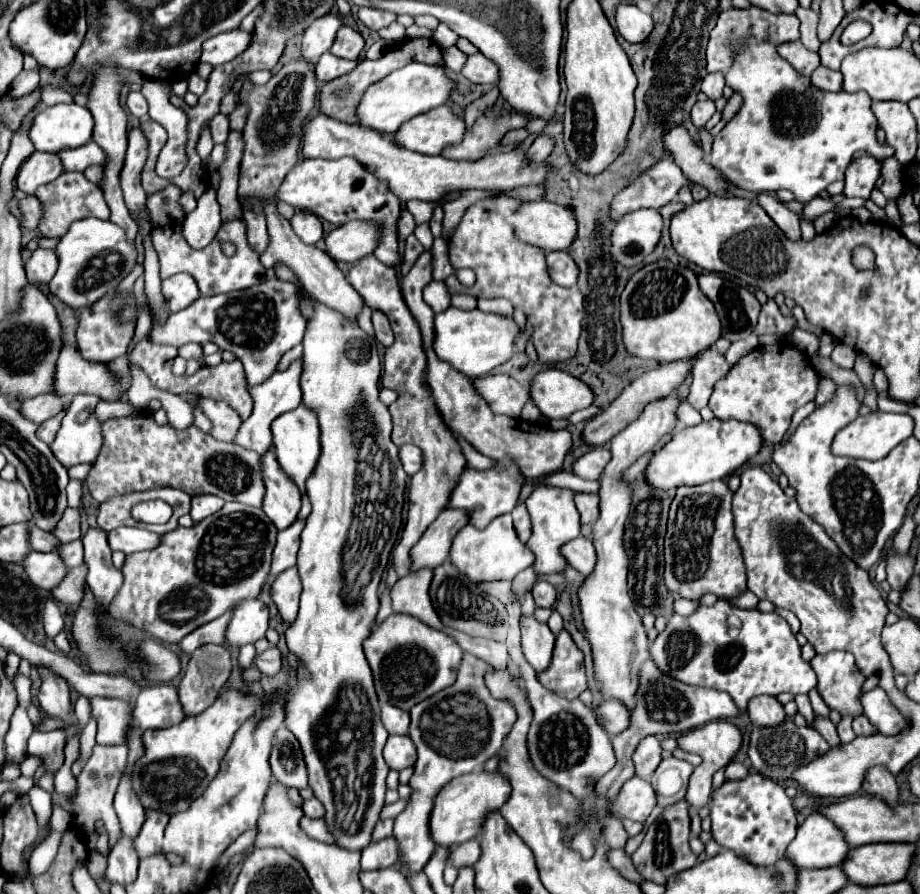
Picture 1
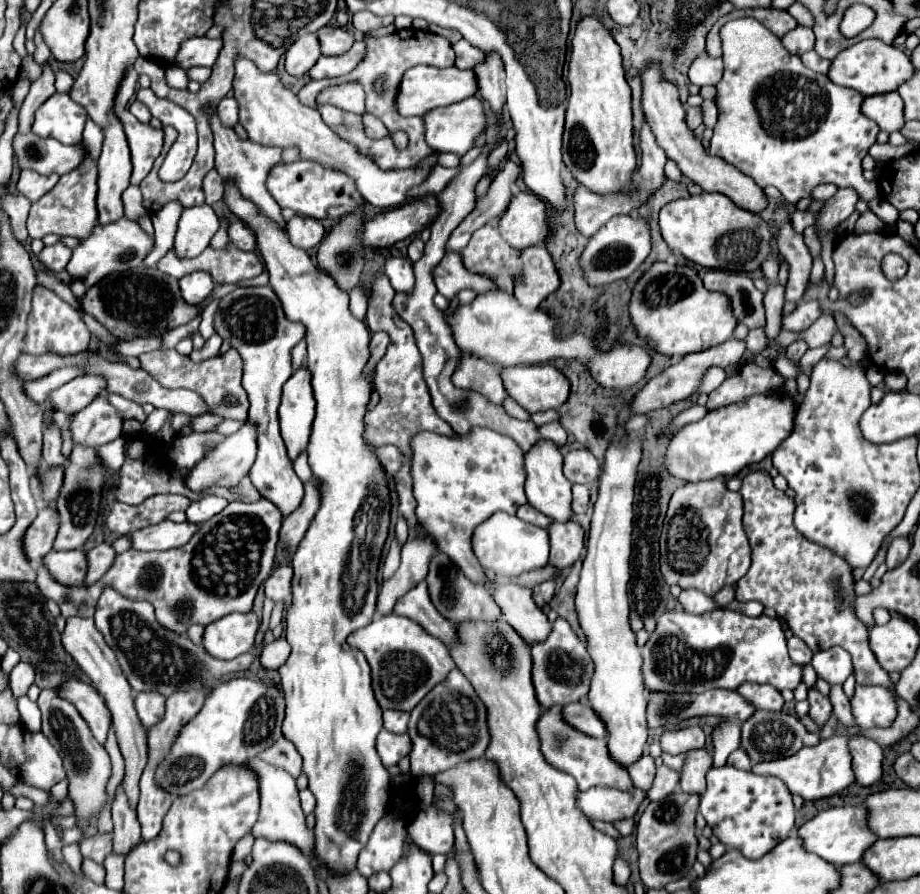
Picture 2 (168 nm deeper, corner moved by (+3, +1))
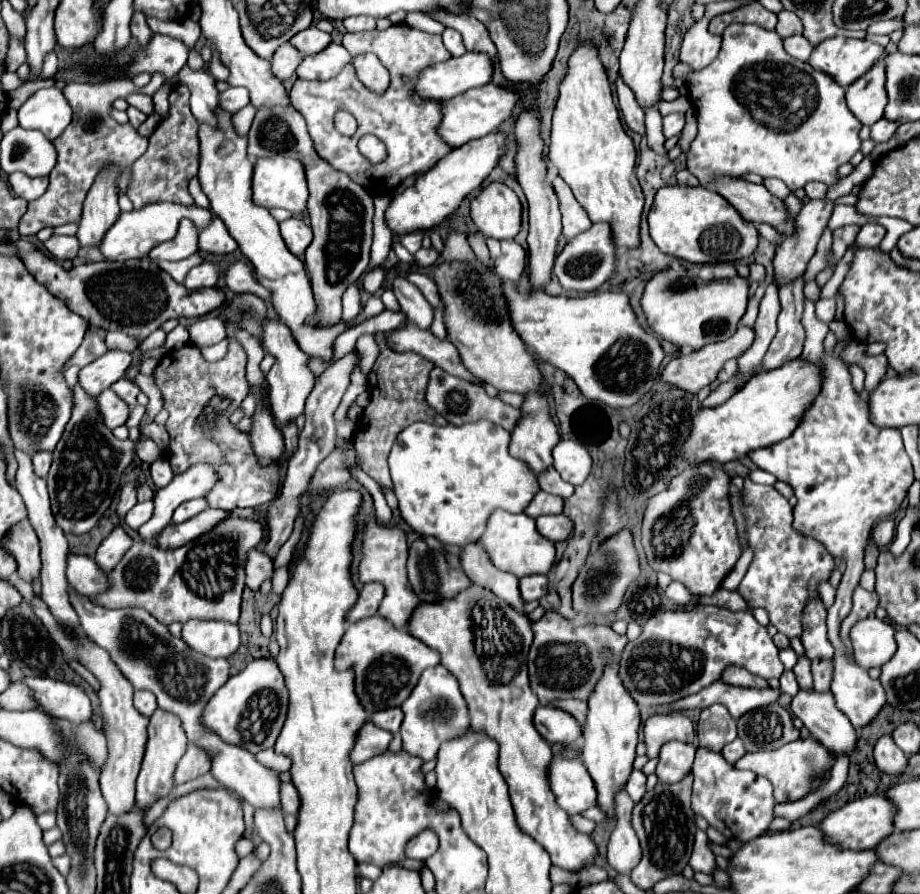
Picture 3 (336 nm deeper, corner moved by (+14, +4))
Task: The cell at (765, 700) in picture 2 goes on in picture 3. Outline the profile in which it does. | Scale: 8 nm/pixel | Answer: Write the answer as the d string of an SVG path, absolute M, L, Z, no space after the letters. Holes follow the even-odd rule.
M728 667L722 673L722 681L728 685L738 685L738 687L768 687L768 683L762 677L750 675L744 667Z

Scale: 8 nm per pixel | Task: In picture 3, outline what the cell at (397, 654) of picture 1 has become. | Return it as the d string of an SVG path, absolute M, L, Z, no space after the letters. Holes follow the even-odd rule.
M378 615L348 625L336 649L336 667L338 671L354 671L356 695L368 713L402 705L402 701L416 687L420 673L428 667L436 667L438 663L438 651L430 649L420 639L412 637L406 629L392 627L386 619Z

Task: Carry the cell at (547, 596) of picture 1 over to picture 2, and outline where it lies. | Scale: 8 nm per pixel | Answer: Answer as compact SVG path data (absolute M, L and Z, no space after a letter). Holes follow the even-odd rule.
M553 580L541 582L541 584L537 584L537 586L533 588L533 600L535 600L535 604L537 604L539 608L543 608L545 604L549 604L551 598L553 598L553 594L555 594L555 582L553 582Z

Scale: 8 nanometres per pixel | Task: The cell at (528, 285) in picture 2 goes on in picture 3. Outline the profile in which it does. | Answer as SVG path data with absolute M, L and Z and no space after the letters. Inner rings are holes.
M502 241L502 253L494 261L494 269L502 279L518 281L526 269L526 251L516 241Z

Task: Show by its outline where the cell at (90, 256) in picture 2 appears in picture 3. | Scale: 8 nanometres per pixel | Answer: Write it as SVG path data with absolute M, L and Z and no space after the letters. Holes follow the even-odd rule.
M150 203L146 207L142 207L140 211L134 209L130 213L122 213L118 217L118 221L114 223L114 227L106 233L100 249L102 255L110 261L126 261L126 259L142 259L150 253L152 247L156 247L158 243L170 241L174 239L176 231L178 231L178 223L182 219L190 219L198 229L204 229L208 223L212 223L214 215L210 209L198 207L198 205L190 205L190 207L182 207L180 203Z

